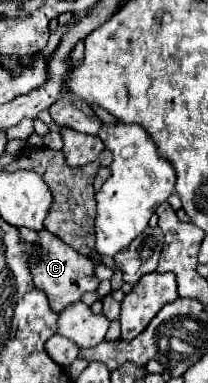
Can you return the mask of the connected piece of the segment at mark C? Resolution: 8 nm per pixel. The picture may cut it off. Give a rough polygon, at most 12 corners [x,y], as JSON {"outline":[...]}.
{"outline":[[48,230],[30,256],[54,312],[94,292],[94,262]]}

